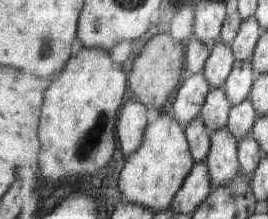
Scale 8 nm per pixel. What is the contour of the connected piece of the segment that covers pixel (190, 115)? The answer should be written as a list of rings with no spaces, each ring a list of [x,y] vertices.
[[[204,72],[189,76],[180,89],[173,114],[186,125],[194,122],[203,114],[204,106],[214,89],[215,85],[210,82],[210,79],[207,79]]]

